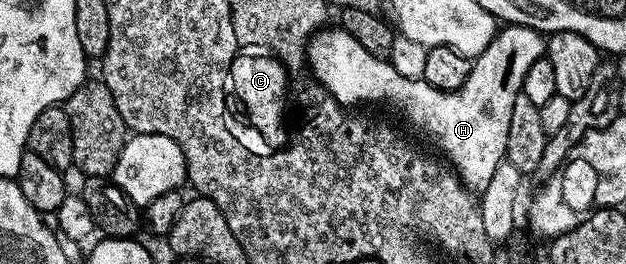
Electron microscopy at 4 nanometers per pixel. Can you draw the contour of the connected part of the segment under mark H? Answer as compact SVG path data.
M507 24L497 30L487 49L473 58L468 79L464 79L459 89L453 89L451 93L403 77L397 78L398 97L402 100L402 109L406 112L407 119L438 140L439 147L446 152L445 160L453 166L467 189L471 191L486 189L488 183L492 183L492 174L496 172L496 167L500 167L500 163L506 160L508 123L512 123L512 103L516 103L518 94L522 91L524 75L528 75L528 67L532 67L536 59L544 56L546 43L547 38L536 29L530 29L527 25Z

